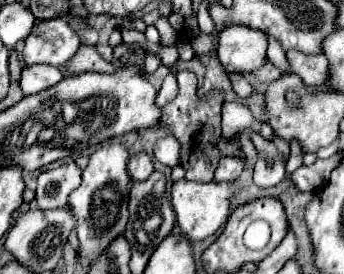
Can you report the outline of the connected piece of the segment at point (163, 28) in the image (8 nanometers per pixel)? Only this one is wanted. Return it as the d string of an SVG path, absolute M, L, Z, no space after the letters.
M160 16L160 18L154 22L154 26L158 28L158 32L160 34L160 45L174 46L174 44L176 44L176 34L178 34L178 32L170 26L168 18Z

